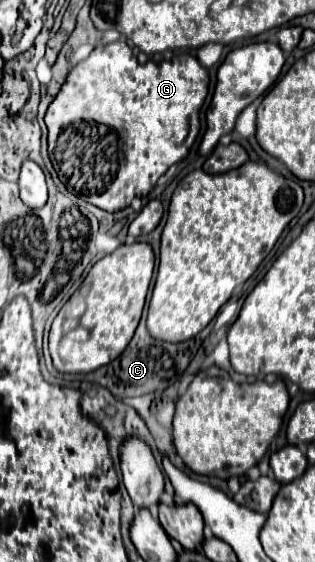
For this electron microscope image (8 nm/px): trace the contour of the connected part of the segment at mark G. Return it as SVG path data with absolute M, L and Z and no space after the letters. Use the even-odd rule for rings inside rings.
M129 44L97 46L87 60L69 72L45 114L49 156L61 182L75 196L107 212L119 212L127 208L133 198L147 196L159 176L187 154L185 138L189 134L189 118L201 110L207 98L207 86L207 68L203 68L193 54L139 56Z

